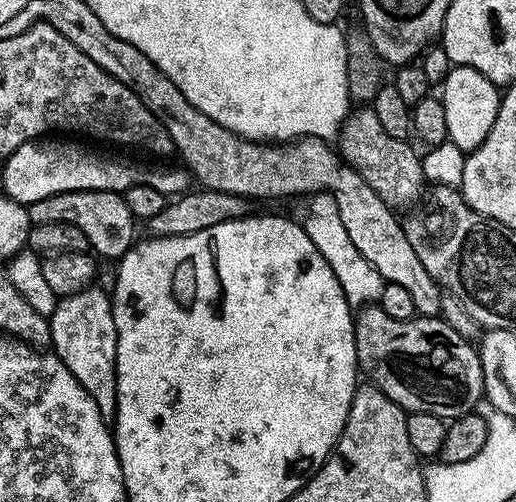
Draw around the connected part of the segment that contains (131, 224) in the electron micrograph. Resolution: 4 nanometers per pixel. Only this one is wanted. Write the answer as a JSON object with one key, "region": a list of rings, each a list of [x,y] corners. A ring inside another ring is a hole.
{"region":[[[61,190],[58,194],[45,196],[45,200],[37,200],[28,206],[27,215],[32,226],[73,224],[73,228],[81,228],[81,232],[85,232],[87,237],[88,247],[100,259],[122,258],[124,252],[131,249],[137,238],[135,235],[137,220],[129,212],[129,204],[125,204],[122,193],[113,190]]]}

